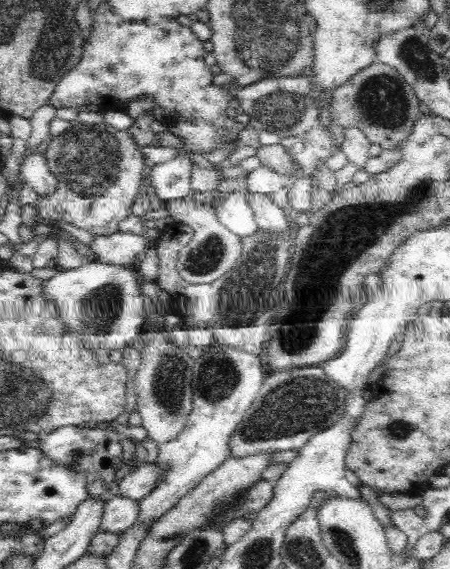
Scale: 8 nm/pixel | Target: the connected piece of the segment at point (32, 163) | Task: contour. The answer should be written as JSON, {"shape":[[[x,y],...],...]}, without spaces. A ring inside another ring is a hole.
{"shape":[[[37,151],[27,156],[20,167],[20,175],[38,196],[52,194],[58,188],[57,178],[51,173],[44,154]]]}

